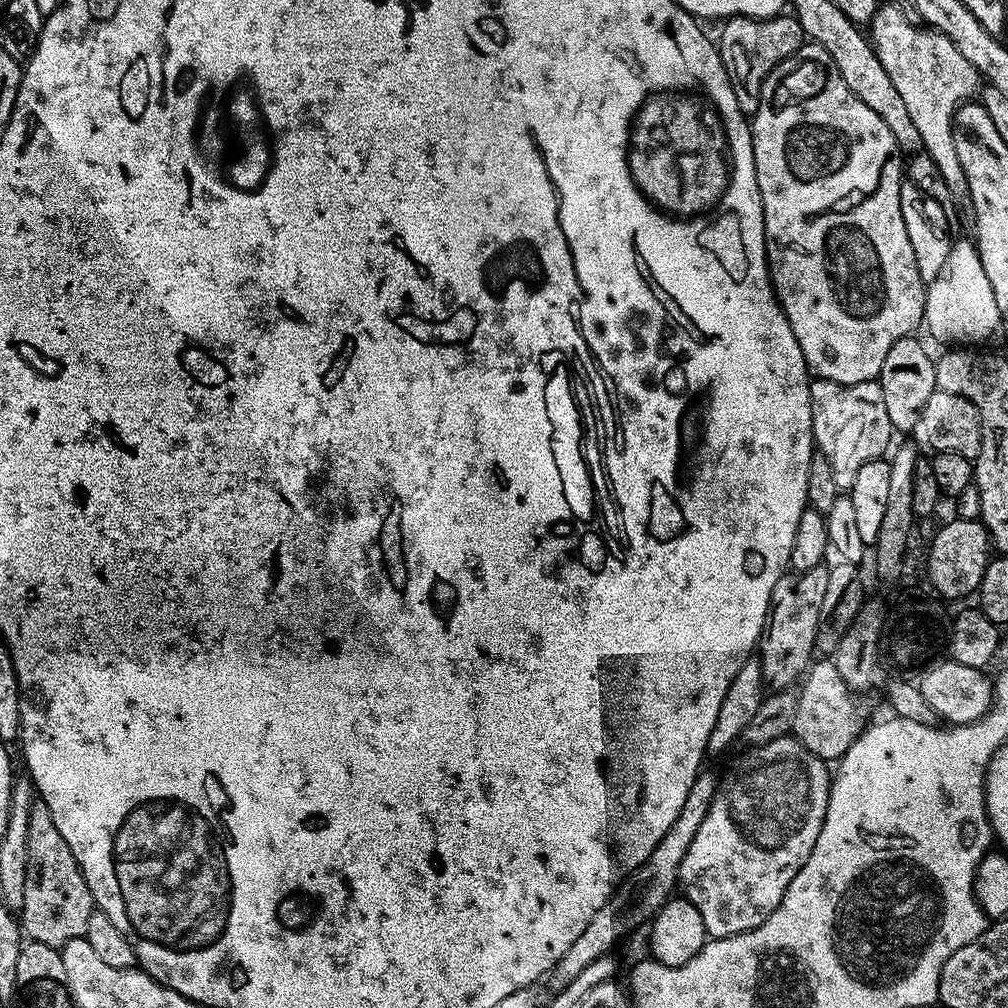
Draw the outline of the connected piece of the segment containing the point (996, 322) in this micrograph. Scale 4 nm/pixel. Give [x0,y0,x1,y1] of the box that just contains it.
[925,239,1005,346]

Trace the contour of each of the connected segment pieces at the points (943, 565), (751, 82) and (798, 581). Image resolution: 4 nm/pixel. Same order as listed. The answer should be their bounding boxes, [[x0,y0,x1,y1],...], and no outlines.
[[928,518,994,601],[718,14,806,118],[758,564,828,692]]

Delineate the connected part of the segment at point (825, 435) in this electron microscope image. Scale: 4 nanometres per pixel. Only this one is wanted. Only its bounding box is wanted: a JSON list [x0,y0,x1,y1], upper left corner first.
[808,379,894,490]

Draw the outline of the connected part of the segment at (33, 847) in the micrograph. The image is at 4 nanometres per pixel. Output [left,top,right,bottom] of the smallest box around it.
[18,802,94,949]

